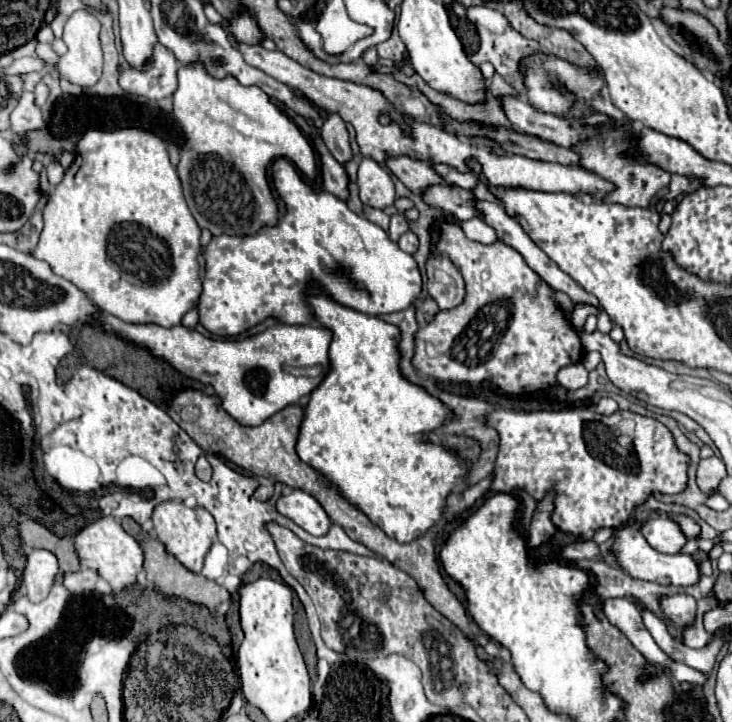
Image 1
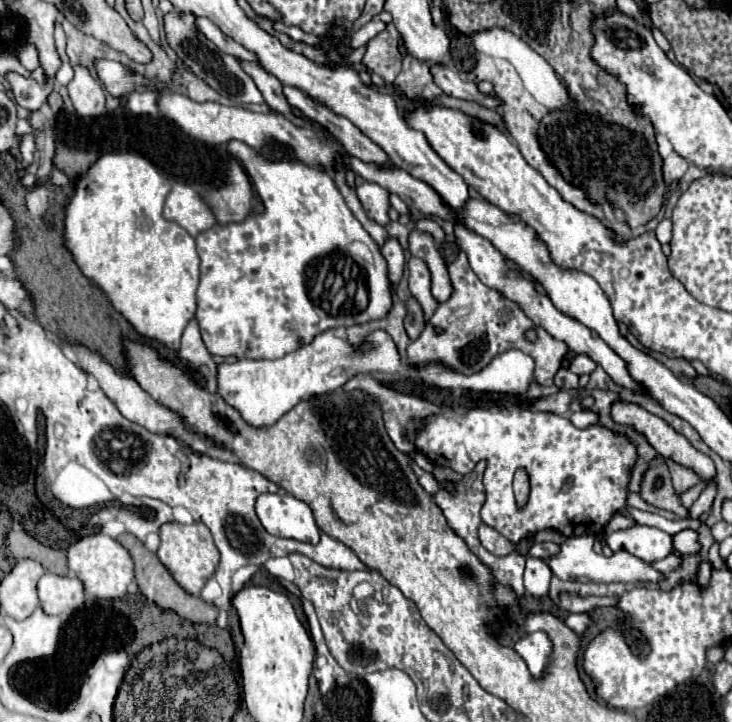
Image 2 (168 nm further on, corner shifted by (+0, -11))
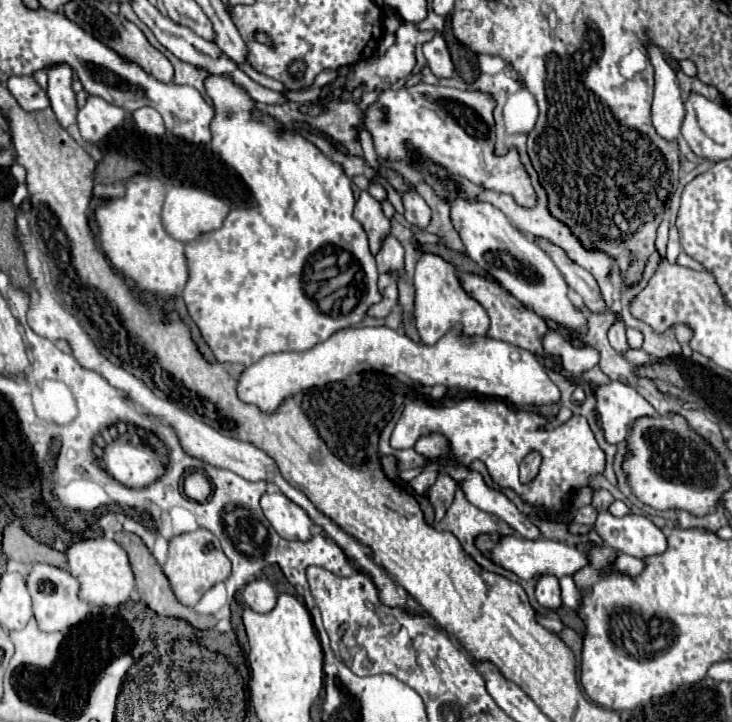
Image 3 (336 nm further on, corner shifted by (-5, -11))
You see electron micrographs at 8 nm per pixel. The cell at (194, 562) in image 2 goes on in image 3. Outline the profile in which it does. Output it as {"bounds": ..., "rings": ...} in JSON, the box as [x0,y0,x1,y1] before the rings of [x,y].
{"bounds":[162,528,230,606],"rings":[[[198,528],[194,532],[186,532],[170,540],[168,560],[162,570],[168,576],[176,598],[186,606],[196,606],[208,588],[218,582],[224,582],[230,576],[230,560],[224,556],[216,536],[212,536],[212,532],[208,532],[206,528]]]}

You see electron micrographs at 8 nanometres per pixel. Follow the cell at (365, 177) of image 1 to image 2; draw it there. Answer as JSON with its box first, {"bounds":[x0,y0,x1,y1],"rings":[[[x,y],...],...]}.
{"bounds":[357,182,389,226],"rings":[[[363,182],[361,186],[357,186],[357,196],[361,200],[361,206],[365,210],[365,214],[375,220],[381,226],[389,224],[389,192],[379,186],[379,184],[371,184],[371,182]]]}

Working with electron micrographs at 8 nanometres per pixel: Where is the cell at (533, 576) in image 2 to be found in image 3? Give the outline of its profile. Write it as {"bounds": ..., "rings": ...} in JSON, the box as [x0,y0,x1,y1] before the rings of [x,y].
{"bounds":[536,576,562,610],"rings":[[[540,576],[536,580],[536,600],[538,604],[542,604],[544,608],[556,610],[562,600],[560,600],[560,586],[558,586],[558,578],[556,576]]]}

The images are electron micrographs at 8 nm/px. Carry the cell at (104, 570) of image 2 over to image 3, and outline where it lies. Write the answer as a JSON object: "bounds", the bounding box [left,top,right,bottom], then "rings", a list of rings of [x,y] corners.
{"bounds":[66,538,134,606],"rings":[[[94,538],[82,540],[72,544],[66,550],[68,556],[68,572],[78,578],[80,582],[80,598],[88,604],[98,606],[120,606],[130,598],[134,588],[134,572],[128,562],[128,554],[120,544],[108,538]]]}

